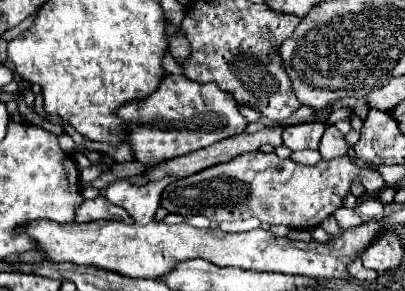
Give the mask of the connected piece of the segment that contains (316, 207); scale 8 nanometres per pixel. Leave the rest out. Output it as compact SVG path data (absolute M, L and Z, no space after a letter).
M257 150L245 152L227 164L217 164L193 176L175 180L161 194L161 206L167 212L183 216L203 214L213 222L255 216L269 226L283 224L295 230L311 230L341 208L341 200L345 194L349 194L353 180L361 180L367 192L379 192L385 188L385 180L377 170L361 170L347 156L323 160L317 166L301 166L291 158L279 160L279 156L273 152L263 154Z

